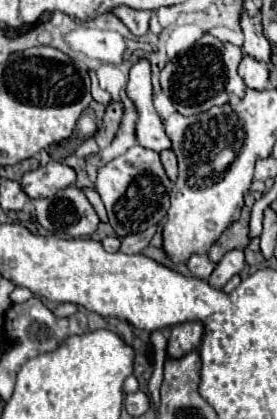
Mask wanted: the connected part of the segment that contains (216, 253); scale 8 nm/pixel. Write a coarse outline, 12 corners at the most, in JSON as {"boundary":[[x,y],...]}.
{"boundary":[[249,211],[235,221],[209,249],[209,259],[219,263],[229,249],[249,245]]}

